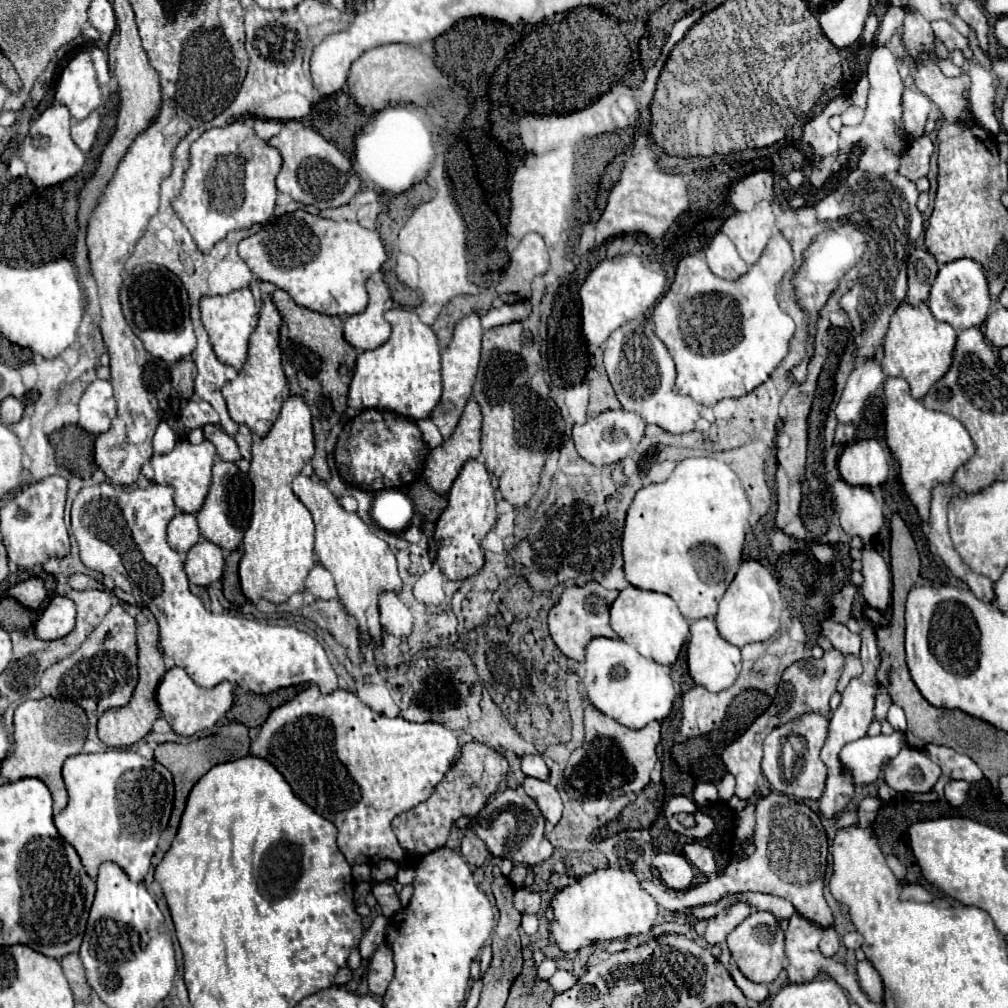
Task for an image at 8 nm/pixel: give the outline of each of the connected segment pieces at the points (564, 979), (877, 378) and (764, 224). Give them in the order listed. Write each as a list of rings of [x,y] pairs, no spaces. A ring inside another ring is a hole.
[[[560,967],[560,969],[550,977],[550,985],[552,985],[558,993],[568,991],[576,981],[578,981],[576,975],[574,975],[572,971],[568,971],[568,969],[562,969],[562,967]]]
[[[870,357],[866,361],[860,361],[854,371],[848,377],[846,389],[842,393],[842,399],[836,407],[836,415],[840,423],[858,423],[860,411],[864,407],[864,401],[884,383],[884,373],[880,367],[880,361],[876,357]]]
[[[760,201],[752,211],[736,211],[722,225],[722,233],[732,239],[740,257],[754,265],[766,249],[774,231],[774,211],[768,201]]]

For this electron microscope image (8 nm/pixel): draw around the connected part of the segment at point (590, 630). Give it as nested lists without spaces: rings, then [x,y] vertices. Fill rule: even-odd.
[[[590,581],[584,587],[572,585],[564,589],[558,603],[548,613],[548,627],[554,643],[568,659],[584,663],[584,649],[588,641],[592,641],[592,637],[608,637],[608,639],[618,637],[610,627],[610,605],[614,603],[616,597],[618,591],[608,591],[596,581]]]

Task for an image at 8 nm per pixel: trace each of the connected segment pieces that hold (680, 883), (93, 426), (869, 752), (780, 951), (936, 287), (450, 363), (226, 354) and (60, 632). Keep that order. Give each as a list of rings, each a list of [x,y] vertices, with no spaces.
[[[658,853],[654,857],[654,867],[660,871],[660,879],[676,891],[688,889],[692,883],[692,867],[690,863],[676,853]]]
[[[110,381],[90,383],[80,397],[78,409],[80,409],[78,425],[82,429],[94,435],[108,431],[112,419],[116,417],[116,403],[114,403]]]
[[[894,731],[892,735],[876,735],[876,737],[862,737],[858,741],[848,743],[840,759],[846,769],[854,773],[856,785],[874,783],[882,771],[882,765],[896,757],[898,751],[906,745],[904,733]]]
[[[752,911],[726,939],[726,945],[732,953],[732,959],[736,961],[742,975],[754,983],[768,985],[772,983],[780,971],[784,969],[784,931],[778,923],[778,919],[772,913],[766,911]]]
[[[964,257],[964,259],[956,259],[956,261],[940,265],[936,281],[930,289],[928,307],[938,321],[950,323],[956,331],[962,331],[968,327],[980,327],[984,323],[984,319],[988,317],[990,301],[992,299],[990,299],[984,267],[978,261]]]
[[[476,313],[464,317],[462,321],[456,323],[454,335],[450,345],[442,351],[442,383],[444,383],[444,393],[440,403],[436,405],[436,409],[432,411],[430,419],[438,425],[440,433],[444,435],[444,439],[450,437],[450,433],[454,431],[466,401],[472,395],[472,385],[476,379],[476,371],[478,371],[478,363],[480,363],[480,339],[482,339],[482,327],[480,327],[480,317]]]
[[[238,289],[228,295],[216,295],[216,297],[202,297],[200,301],[200,311],[202,311],[202,323],[204,329],[208,331],[210,345],[216,353],[216,357],[222,363],[232,365],[234,369],[242,369],[246,361],[246,351],[248,351],[248,337],[258,325],[258,307],[256,301],[250,293],[250,289]]]
[[[54,595],[36,623],[36,637],[44,641],[60,639],[74,629],[76,605],[68,597]]]

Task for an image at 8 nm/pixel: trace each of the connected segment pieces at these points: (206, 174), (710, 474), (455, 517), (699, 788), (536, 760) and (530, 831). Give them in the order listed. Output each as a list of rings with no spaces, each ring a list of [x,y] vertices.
[[[252,119],[208,129],[192,143],[190,167],[172,207],[202,253],[210,253],[214,243],[224,239],[230,231],[252,227],[272,217],[278,193],[274,179],[280,165],[282,157],[278,149],[270,147],[254,133]]]
[[[692,457],[692,459],[684,459],[676,465],[676,469],[672,471],[672,475],[662,481],[662,483],[652,483],[642,487],[628,513],[626,513],[626,525],[624,525],[624,535],[622,535],[622,557],[624,557],[624,573],[626,573],[626,581],[630,585],[636,585],[638,589],[648,589],[648,591],[656,591],[656,593],[668,593],[668,597],[672,597],[680,609],[680,613],[688,619],[688,621],[696,621],[696,619],[712,619],[718,613],[718,603],[720,597],[726,593],[728,585],[734,581],[736,577],[736,569],[742,563],[742,549],[744,549],[744,537],[746,537],[746,525],[748,525],[748,517],[750,517],[750,505],[748,505],[748,495],[744,493],[744,487],[740,485],[740,479],[736,477],[736,473],[732,473],[732,469],[728,465],[724,465],[722,461],[714,459],[714,457]]]
[[[470,459],[456,477],[448,493],[448,507],[440,515],[434,531],[434,541],[438,547],[436,563],[448,579],[462,581],[476,575],[482,569],[484,553],[480,549],[480,541],[494,527],[494,523],[496,523],[496,501],[490,475],[480,461]]]
[[[698,783],[694,789],[694,801],[698,805],[710,805],[718,799],[718,791],[714,783]]]
[[[536,753],[536,755],[524,755],[522,757],[522,771],[528,777],[536,777],[536,779],[542,779],[542,781],[546,781],[548,773],[550,773],[540,753]]]
[[[508,787],[500,791],[492,801],[488,801],[488,805],[478,813],[474,831],[494,857],[506,857],[514,863],[524,863],[528,867],[534,867],[546,861],[554,851],[552,843],[544,837],[544,825],[546,825],[544,815],[540,813],[538,805],[524,793],[524,789]]]

